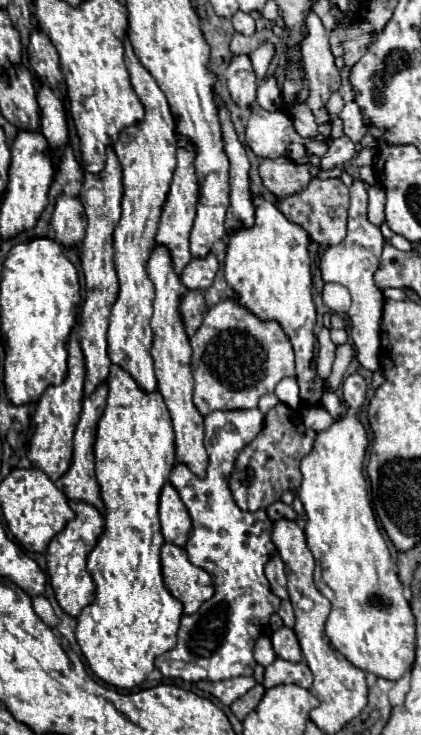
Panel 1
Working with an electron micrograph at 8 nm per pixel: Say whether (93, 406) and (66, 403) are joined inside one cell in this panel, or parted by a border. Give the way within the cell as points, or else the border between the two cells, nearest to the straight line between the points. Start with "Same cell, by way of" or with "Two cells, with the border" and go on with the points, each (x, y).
Two cells, with the border (55, 482), (70, 468), (74, 450), (74, 433), (80, 420), (82, 401), (84, 399)

